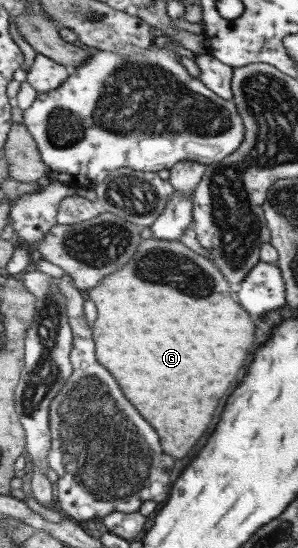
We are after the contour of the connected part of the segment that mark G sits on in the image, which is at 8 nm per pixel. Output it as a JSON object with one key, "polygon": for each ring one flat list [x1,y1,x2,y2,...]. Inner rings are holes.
{"polygon":[[145,239,141,240,137,251,133,253,133,265,128,262,123,265,121,269,102,277,99,285,85,291,87,297,97,309,97,319,93,322,92,326,95,331,95,343,99,343,99,363,103,363,103,367,115,377,119,389,123,391,123,395,127,397,127,401,139,411,139,415,155,429,155,433,159,435,159,443,161,443,161,449,163,453,175,457,175,459,181,459,183,455,187,455,187,451,197,443,197,439,203,435,203,431,209,427,211,423,211,417,213,417,213,411,219,403,219,399,223,397,223,393,227,391,227,385,231,385,231,381,235,379,237,371,243,367,245,363,245,357,247,357,247,349,251,347,253,343,253,325,249,321,249,315,245,313,243,307,237,305,236,299,229,297,229,292,232,290,229,283,224,279,219,272,219,269,211,262,207,261,205,257,193,253,182,245,180,241,167,241,165,239],[175,287,175,289,173,289],[211,291,217,291,221,295,209,295],[183,293,199,293,199,297,189,297,189,295,183,295]]}

